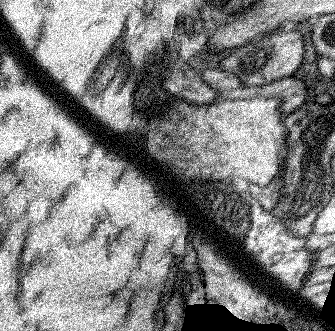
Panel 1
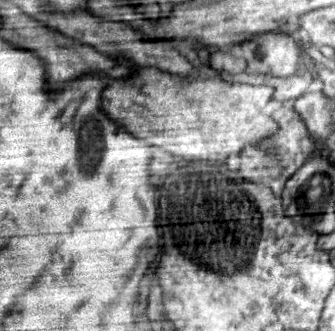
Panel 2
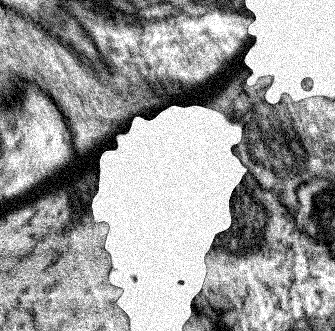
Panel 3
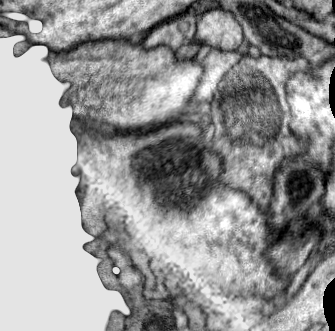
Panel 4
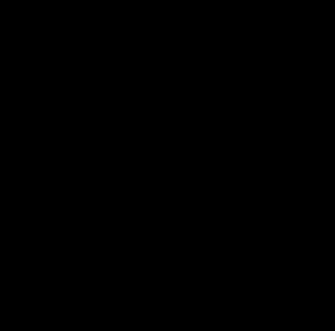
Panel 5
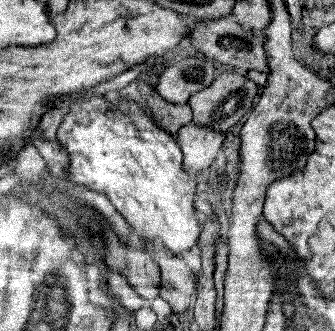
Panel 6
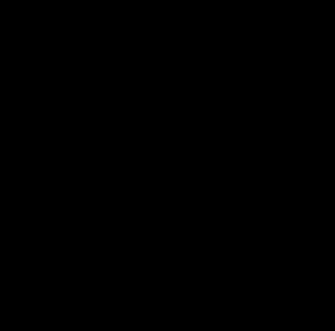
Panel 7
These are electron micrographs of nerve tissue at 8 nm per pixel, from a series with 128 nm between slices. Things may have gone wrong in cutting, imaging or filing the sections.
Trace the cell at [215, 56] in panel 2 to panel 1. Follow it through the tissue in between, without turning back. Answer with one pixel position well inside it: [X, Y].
[222, 81]

